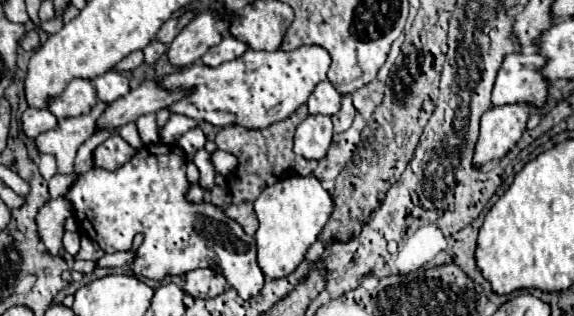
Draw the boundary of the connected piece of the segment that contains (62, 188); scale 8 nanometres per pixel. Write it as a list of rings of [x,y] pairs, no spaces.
[[[55,174],[51,180],[49,180],[49,192],[51,192],[51,198],[55,196],[65,196],[69,186],[75,182],[77,174]]]

